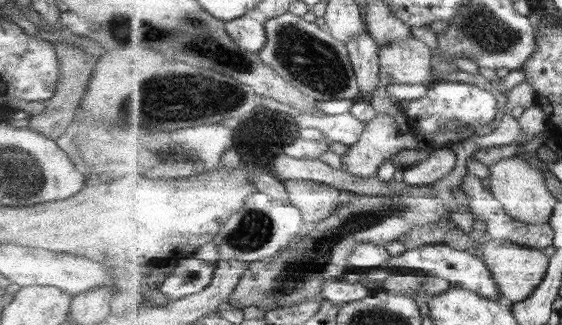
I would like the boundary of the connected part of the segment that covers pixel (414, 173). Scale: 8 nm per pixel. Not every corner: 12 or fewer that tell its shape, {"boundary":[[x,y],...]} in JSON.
{"boundary":[[451,147],[434,150],[410,165],[403,181],[413,186],[435,184],[457,166]]}

